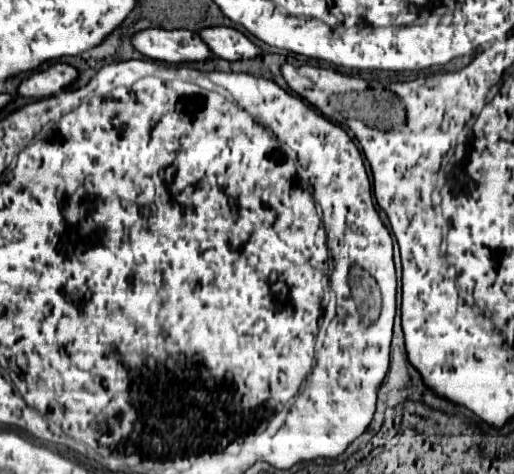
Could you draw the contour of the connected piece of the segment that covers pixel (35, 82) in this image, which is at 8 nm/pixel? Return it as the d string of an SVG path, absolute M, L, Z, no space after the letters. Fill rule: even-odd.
M52 64L46 70L34 72L30 78L26 78L18 92L20 96L32 96L32 98L48 98L60 94L64 88L74 84L78 80L78 70L70 64Z

